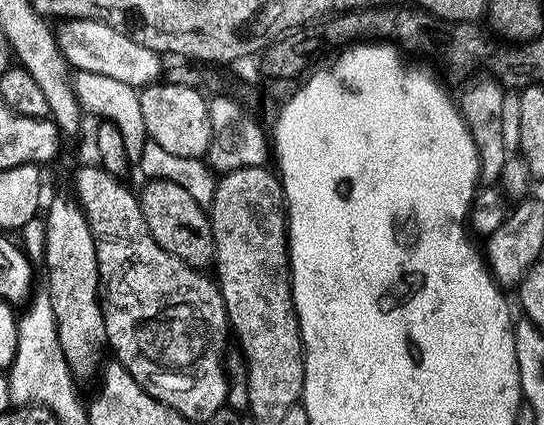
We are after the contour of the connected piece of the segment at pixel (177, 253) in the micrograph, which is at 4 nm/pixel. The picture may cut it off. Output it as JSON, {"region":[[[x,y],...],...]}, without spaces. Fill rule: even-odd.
{"region":[[[152,179],[144,190],[139,190],[142,215],[146,219],[146,227],[150,227],[150,235],[170,255],[177,257],[182,263],[186,263],[192,269],[207,270],[216,259],[216,244],[214,243],[214,231],[209,210],[173,181],[161,181]]]}

